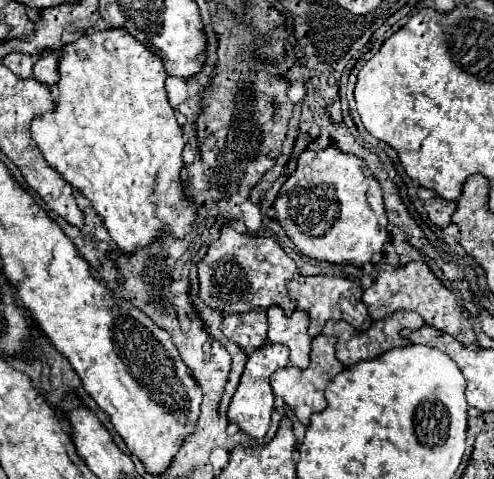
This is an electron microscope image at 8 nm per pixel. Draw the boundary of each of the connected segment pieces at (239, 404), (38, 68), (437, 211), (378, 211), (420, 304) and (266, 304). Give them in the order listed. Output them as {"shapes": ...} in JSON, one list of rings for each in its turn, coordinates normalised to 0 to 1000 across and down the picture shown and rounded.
{"shapes":[[[[545,718],[545,722],[520,727],[504,739],[488,797],[484,797],[484,806],[468,831],[464,856],[460,856],[460,877],[468,885],[480,885],[484,898],[496,902],[504,914],[516,914],[516,919],[536,914],[536,906],[545,898],[545,881],[549,881],[549,860],[553,860],[553,818],[545,810],[545,789],[553,777],[561,777],[577,764],[585,764],[585,731],[577,722]]],[[[115,104],[83,117],[67,134],[67,163],[75,163],[79,171],[87,171],[95,180],[107,180],[115,171]]],[[[848,392],[844,409],[848,409],[848,418],[856,422],[856,430],[860,430],[872,463],[885,468],[889,476],[905,476],[909,463],[913,463],[917,443],[921,443],[921,422],[901,418],[901,413],[893,413],[885,401],[860,397],[860,392]]],[[[678,305],[617,313],[601,334],[601,355],[569,388],[553,434],[585,501],[617,534],[646,547],[735,555],[759,547],[775,509],[791,501],[767,380],[735,334]]],[[[828,547],[816,559],[775,555],[763,585],[755,589],[755,597],[735,610],[735,630],[747,647],[751,668],[759,668],[759,672],[775,668],[779,660],[787,660],[804,647],[832,647],[832,651],[844,651],[860,668],[864,681],[913,697],[937,722],[962,718],[957,685],[937,664],[937,656],[921,630],[921,618],[889,589],[889,580],[881,580],[881,572],[872,568],[872,559],[860,547]]],[[[468,472],[447,476],[447,493],[419,518],[419,530],[403,543],[403,622],[431,647],[451,660],[464,656],[492,656],[508,647],[545,647],[549,639],[569,639],[573,651],[585,660],[593,656],[593,630],[581,618],[581,589],[601,568],[597,547],[577,530],[577,522],[553,501],[536,493],[500,493],[484,489]]]]}

